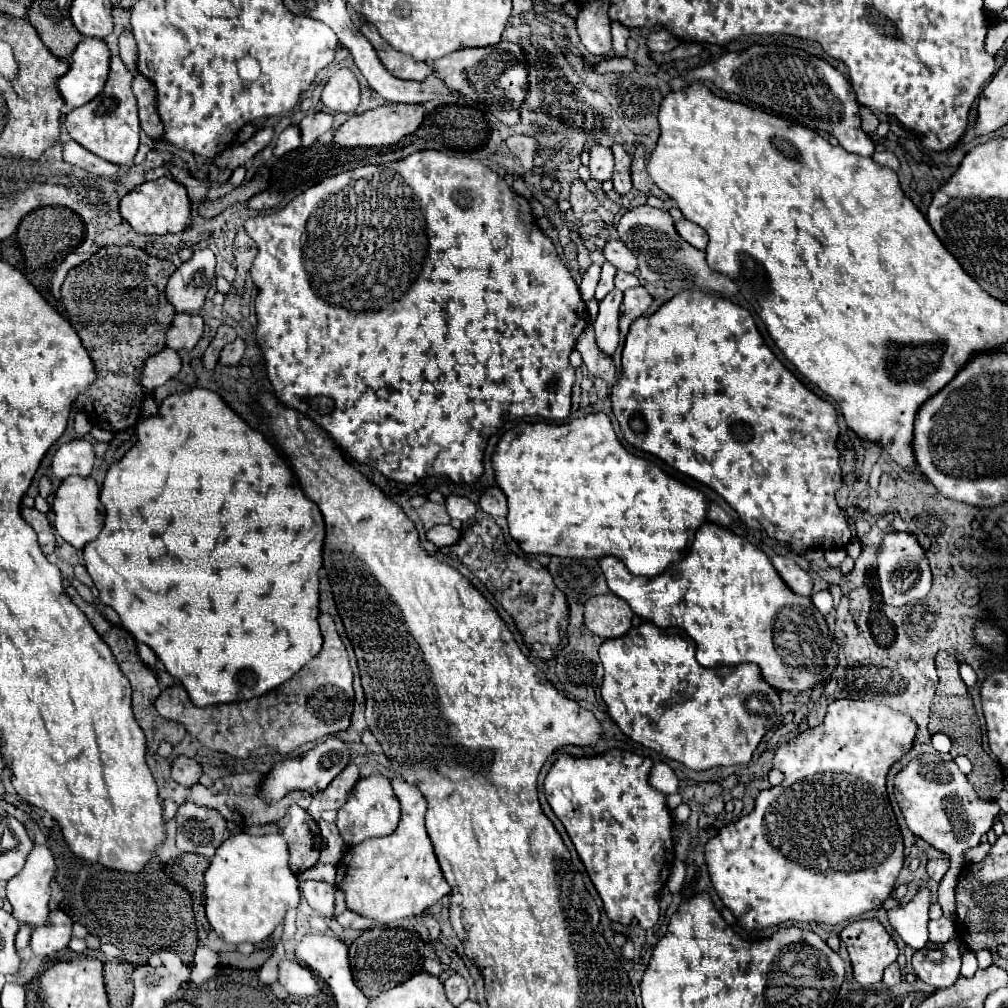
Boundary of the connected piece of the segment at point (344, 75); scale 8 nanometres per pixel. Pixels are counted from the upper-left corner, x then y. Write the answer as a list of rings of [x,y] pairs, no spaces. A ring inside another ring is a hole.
[[[339,69],[323,87],[321,93],[321,103],[331,111],[331,113],[353,113],[359,105],[359,83],[355,75],[349,69]]]

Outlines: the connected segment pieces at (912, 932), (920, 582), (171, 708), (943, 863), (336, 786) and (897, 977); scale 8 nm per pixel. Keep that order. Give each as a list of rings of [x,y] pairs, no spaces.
[[[919,889],[913,901],[909,901],[903,907],[897,907],[889,911],[889,921],[895,927],[895,931],[901,935],[901,939],[909,947],[925,947],[929,941],[927,933],[927,921],[929,921],[929,905],[931,905],[931,893],[927,889]]]
[[[891,531],[883,537],[877,553],[877,575],[879,575],[883,601],[893,607],[917,601],[925,597],[931,589],[931,569],[925,551],[919,545],[917,537],[907,531]]]
[[[319,615],[323,633],[321,651],[281,687],[249,701],[237,701],[215,707],[195,707],[181,683],[161,691],[155,707],[161,717],[183,723],[187,733],[211,751],[229,753],[233,757],[251,757],[251,753],[267,755],[273,747],[279,753],[291,753],[309,741],[323,741],[329,735],[345,731],[353,713],[353,687],[351,667],[345,645],[341,643],[331,615]]]
[[[933,859],[933,861],[929,861],[927,863],[927,873],[929,873],[929,877],[933,879],[933,881],[941,881],[941,877],[943,877],[943,873],[947,871],[949,867],[947,867],[947,859]]]
[[[349,763],[331,783],[329,789],[323,789],[321,793],[317,793],[309,805],[309,815],[319,821],[321,813],[327,809],[341,809],[345,805],[345,801],[349,799],[349,793],[353,791],[355,783],[359,781],[359,769],[357,765]]]
[[[893,961],[893,963],[885,969],[883,983],[885,983],[885,985],[897,985],[899,981],[901,981],[901,969],[899,969],[899,963]]]

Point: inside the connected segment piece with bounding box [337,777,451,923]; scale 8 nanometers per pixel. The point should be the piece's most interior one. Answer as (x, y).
(398, 876)

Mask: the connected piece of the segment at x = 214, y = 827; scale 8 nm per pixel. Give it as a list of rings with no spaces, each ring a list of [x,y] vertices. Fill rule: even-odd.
[[[183,803],[175,815],[177,849],[181,853],[199,853],[213,857],[217,847],[229,837],[225,819],[217,809]]]

